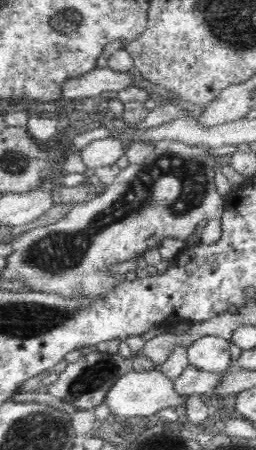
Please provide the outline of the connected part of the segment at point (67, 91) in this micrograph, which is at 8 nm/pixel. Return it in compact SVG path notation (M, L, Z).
M110 67L94 68L80 77L71 78L60 84L63 99L71 102L73 99L96 97L103 92L118 92L134 84L137 73L134 70L116 72Z

